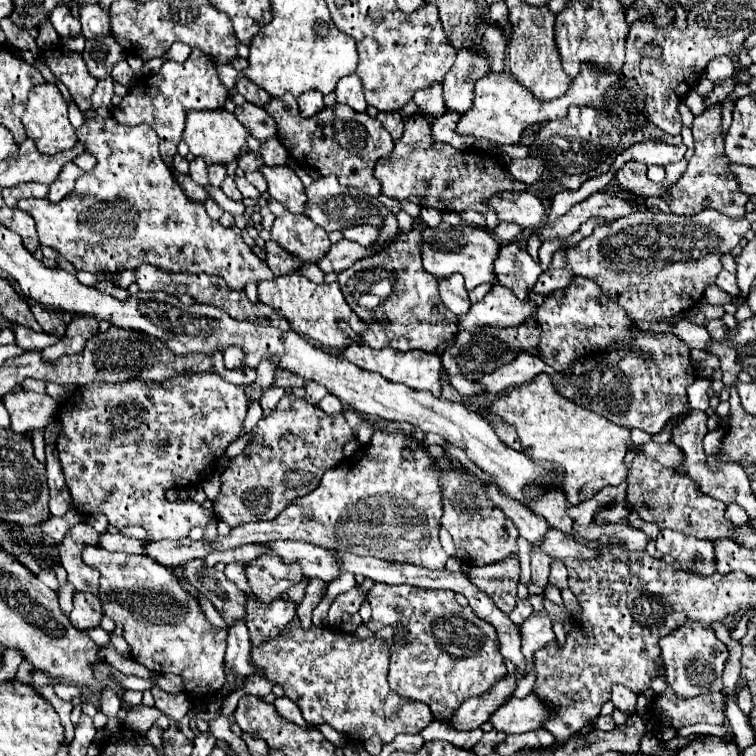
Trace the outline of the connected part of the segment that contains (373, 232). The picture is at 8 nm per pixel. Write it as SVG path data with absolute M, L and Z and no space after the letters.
M371 225L350 226L346 230L342 230L346 240L354 240L360 242L362 246L370 246L372 242L378 240L380 228Z

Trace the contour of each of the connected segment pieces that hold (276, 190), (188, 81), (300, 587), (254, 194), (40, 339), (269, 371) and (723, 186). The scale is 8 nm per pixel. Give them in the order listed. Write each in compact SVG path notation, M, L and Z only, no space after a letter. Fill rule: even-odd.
M264 164L262 168L258 168L258 172L268 182L268 194L274 200L284 204L284 208L288 208L290 212L296 212L296 214L304 212L304 204L306 204L306 196L302 192L304 186L292 168Z
M192 50L186 62L178 64L178 62L168 60L168 62L164 62L160 72L140 78L136 82L136 86L128 92L128 96L122 98L120 106L114 108L112 114L120 124L130 124L130 126L148 124L148 126L152 126L160 138L162 160L168 166L172 166L172 158L176 154L178 142L184 132L186 114L192 108L218 110L218 108L222 108L226 98L228 98L228 90L220 82L220 76L218 76L214 64L210 62L210 58L206 58L206 54L200 50Z
M303 578L298 584L293 585L287 591L289 599L294 602L294 604L299 605L304 598L304 588L308 585L309 579Z
M236 178L236 184L238 184L238 190L240 190L246 198L254 198L254 200L260 198L260 192L258 192L246 178Z
M12 326L12 330L16 332L18 346L22 350L44 350L46 346L52 346L52 344L56 344L60 340L60 336L46 334L46 332L34 332L30 328L16 328L16 326Z
M262 360L262 362L260 362L260 366L258 366L258 378L256 378L256 384L260 384L262 388L272 386L276 368L278 368L276 360L274 360L274 362L270 362L270 360Z
M712 104L710 108L706 108L704 114L700 114L694 120L692 126L692 136L694 136L694 156L688 162L686 172L682 174L682 178L668 190L666 196L658 198L648 198L646 204L652 208L656 204L666 204L666 210L674 212L674 214L698 214L706 208L716 208L722 210L726 216L744 216L746 214L746 202L748 196L740 192L740 186L730 170L730 162L724 160L724 138L720 134L720 110L722 104Z

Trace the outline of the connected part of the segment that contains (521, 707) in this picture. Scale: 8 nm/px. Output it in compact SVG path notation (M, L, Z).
M532 694L526 698L510 698L506 704L502 704L492 716L490 724L494 730L504 734L522 734L532 728L542 726L544 716L552 716L548 710L548 704L536 700Z

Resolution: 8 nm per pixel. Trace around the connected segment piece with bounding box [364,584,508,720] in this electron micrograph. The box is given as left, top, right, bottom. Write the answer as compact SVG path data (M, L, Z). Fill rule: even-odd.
M376 584L368 600L372 604L372 618L364 626L376 632L402 622L408 628L406 642L392 646L390 688L404 698L428 704L436 720L448 720L464 700L484 694L500 676L506 676L508 670L498 650L496 630L478 618L470 606L460 606L452 590Z

